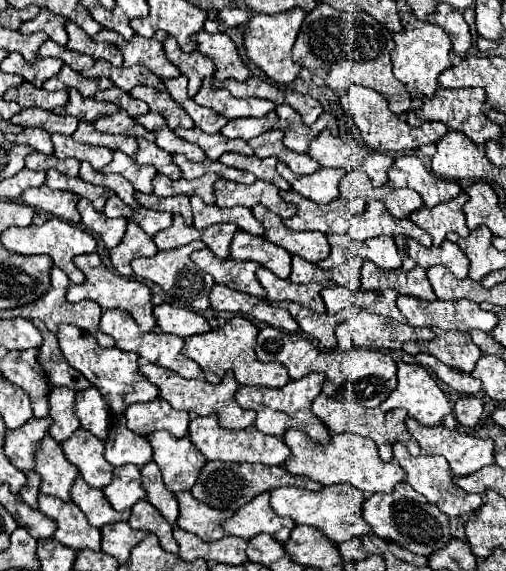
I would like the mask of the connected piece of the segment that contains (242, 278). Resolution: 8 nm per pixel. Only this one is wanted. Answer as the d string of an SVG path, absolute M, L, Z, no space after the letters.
M209 249L195 251L191 255L191 261L201 267L203 271L211 273L215 283L223 283L235 291L255 295L259 299L265 299L265 289L255 277L255 271L259 265L255 261L235 261L235 259L219 259Z

